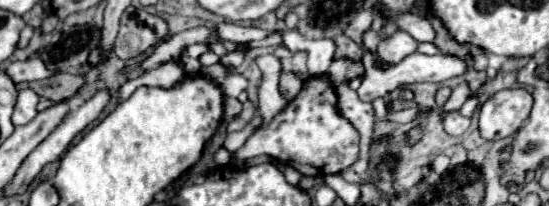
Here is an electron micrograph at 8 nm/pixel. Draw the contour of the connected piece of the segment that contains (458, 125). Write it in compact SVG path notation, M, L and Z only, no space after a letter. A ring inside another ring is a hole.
M447 116L445 118L445 132L451 136L461 136L463 132L467 132L471 120L465 116Z

